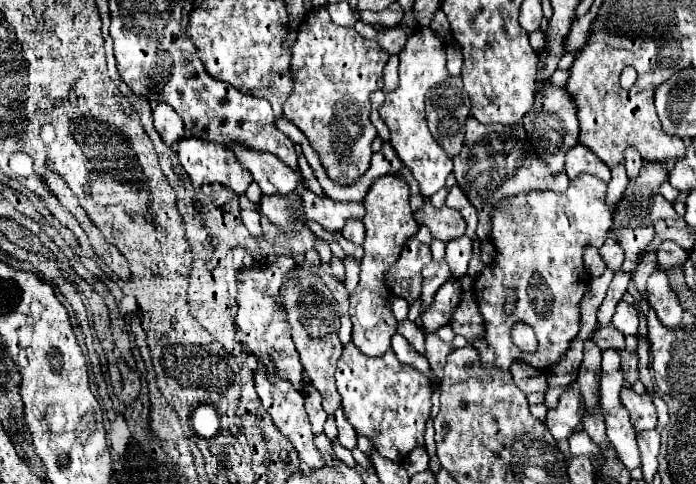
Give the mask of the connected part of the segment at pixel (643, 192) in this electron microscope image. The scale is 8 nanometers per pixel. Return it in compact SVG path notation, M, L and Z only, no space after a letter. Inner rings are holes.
M644 161L642 173L638 173L638 177L626 185L626 193L614 209L610 235L624 249L624 263L620 267L620 271L624 271L624 273L632 273L638 267L638 263L642 261L644 253L648 251L650 241L654 239L654 223L660 221L660 219L674 217L672 203L668 203L660 195L660 187L666 181L668 181L668 169L662 161Z

